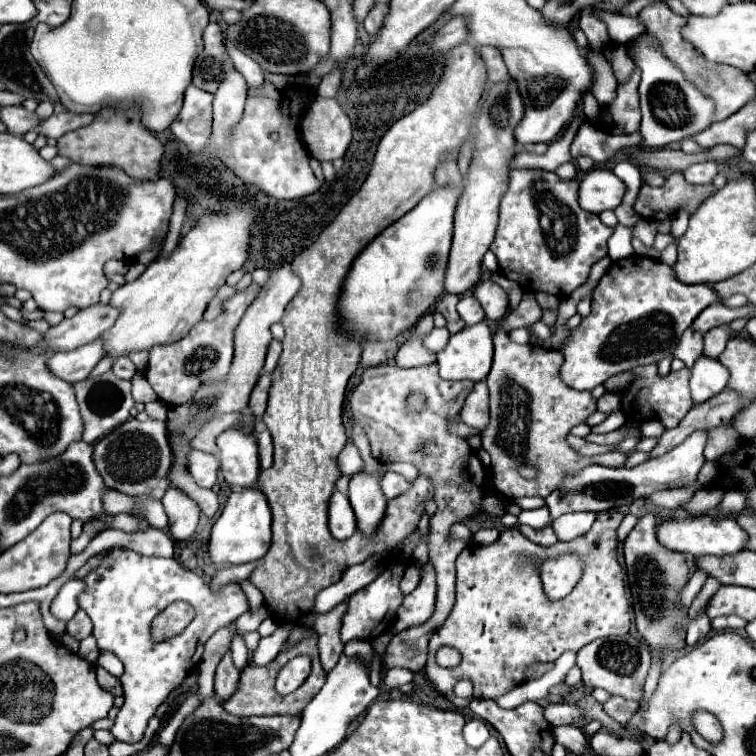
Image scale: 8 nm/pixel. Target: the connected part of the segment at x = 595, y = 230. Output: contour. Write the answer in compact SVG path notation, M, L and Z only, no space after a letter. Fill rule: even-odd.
M513 169L509 173L509 189L501 199L499 225L495 231L495 241L491 243L491 251L499 261L499 271L507 279L517 281L523 291L543 291L567 297L587 281L591 265L607 255L607 239L613 235L613 229L603 225L597 215L587 213L579 207L577 185L579 183L575 179L563 181L549 171Z

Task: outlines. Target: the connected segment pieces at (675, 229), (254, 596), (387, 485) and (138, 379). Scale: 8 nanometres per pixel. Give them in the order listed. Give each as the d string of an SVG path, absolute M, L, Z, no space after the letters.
M679 211L679 213L673 217L671 235L673 235L675 239L679 239L679 237L685 233L685 229L687 229L687 219L689 219L689 213L687 213L687 211Z
M247 579L241 583L241 587L243 587L243 591L245 591L245 595L247 595L249 603L251 603L251 611L257 611L263 605L263 595Z
M387 471L387 473L381 477L381 489L383 489L383 495L385 495L387 499L395 499L395 497L407 493L407 489L411 489L411 481L405 479L405 477L399 475L399 473Z
M135 373L135 377L131 379L131 385L133 385L133 399L136 403L146 404L155 401L155 392L143 373Z

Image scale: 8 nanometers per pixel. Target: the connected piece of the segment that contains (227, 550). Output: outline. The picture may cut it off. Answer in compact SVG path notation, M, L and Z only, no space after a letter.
M257 489L233 491L227 505L211 529L209 537L209 559L215 565L241 565L251 563L269 551L271 545L271 509L265 495Z

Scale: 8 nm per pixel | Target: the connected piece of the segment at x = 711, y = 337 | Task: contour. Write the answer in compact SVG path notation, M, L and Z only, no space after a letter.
M727 325L715 327L715 329L707 331L705 333L705 349L703 349L703 353L707 357L711 357L711 359L717 359L719 353L725 349L725 345L727 345L727 341L729 341L731 335L733 333L731 333L731 329Z

